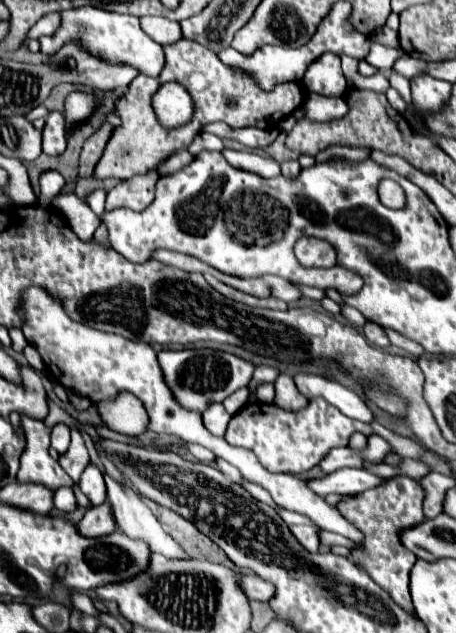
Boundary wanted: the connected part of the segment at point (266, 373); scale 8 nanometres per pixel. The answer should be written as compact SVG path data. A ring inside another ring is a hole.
M258 365L256 371L254 371L254 377L252 377L250 385L248 385L248 389L250 389L250 401L256 401L256 395L254 395L256 385L268 383L268 381L272 381L272 377L278 377L278 375L280 375L280 369L276 369L276 367L270 367L270 365Z

